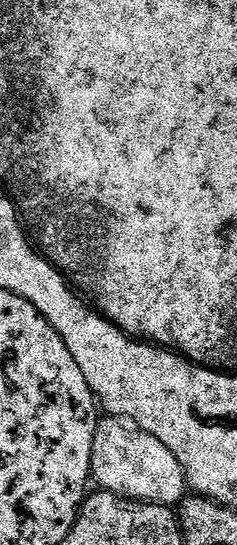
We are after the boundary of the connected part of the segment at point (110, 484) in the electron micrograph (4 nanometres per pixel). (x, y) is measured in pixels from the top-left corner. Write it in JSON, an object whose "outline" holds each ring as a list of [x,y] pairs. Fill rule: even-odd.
{"outline":[[[106,417],[99,422],[90,469],[93,482],[98,482],[103,492],[131,501],[176,505],[188,491],[186,475],[174,454],[141,427],[127,425],[118,417]]]}

